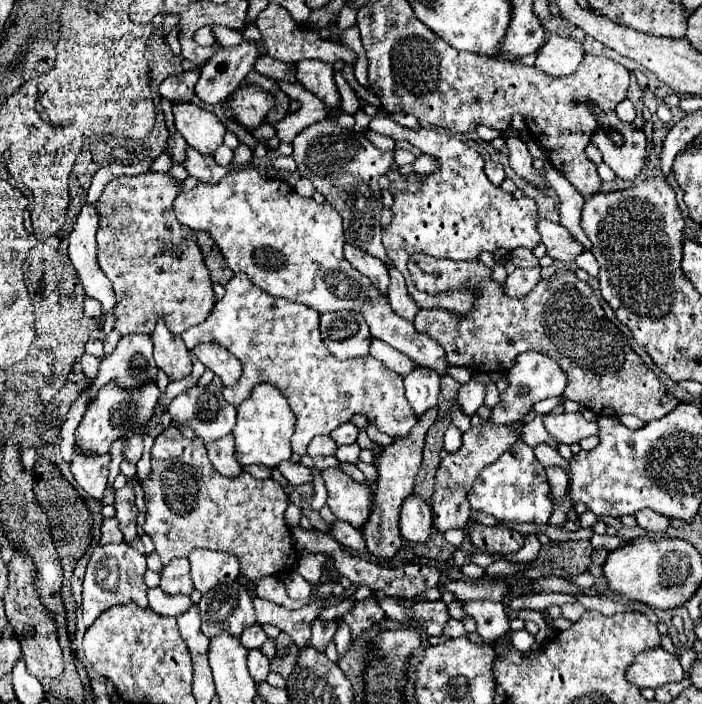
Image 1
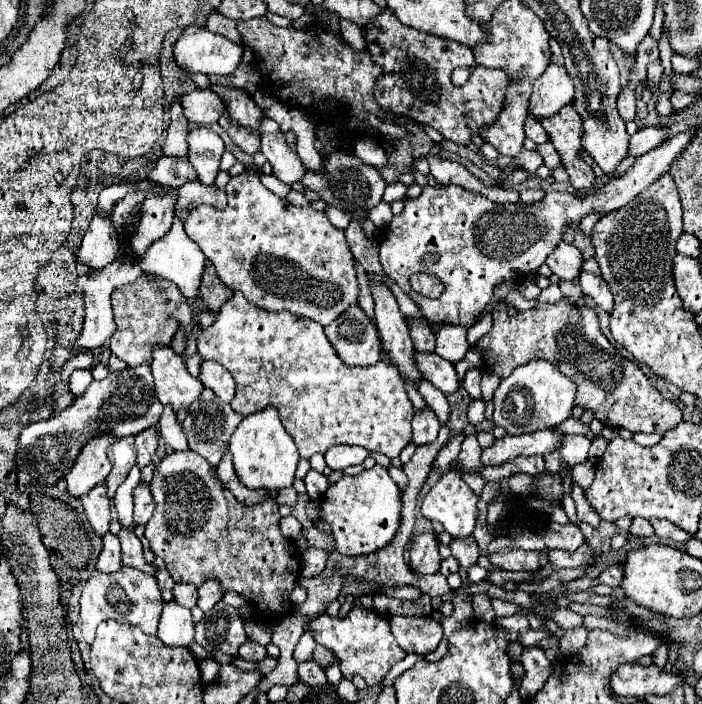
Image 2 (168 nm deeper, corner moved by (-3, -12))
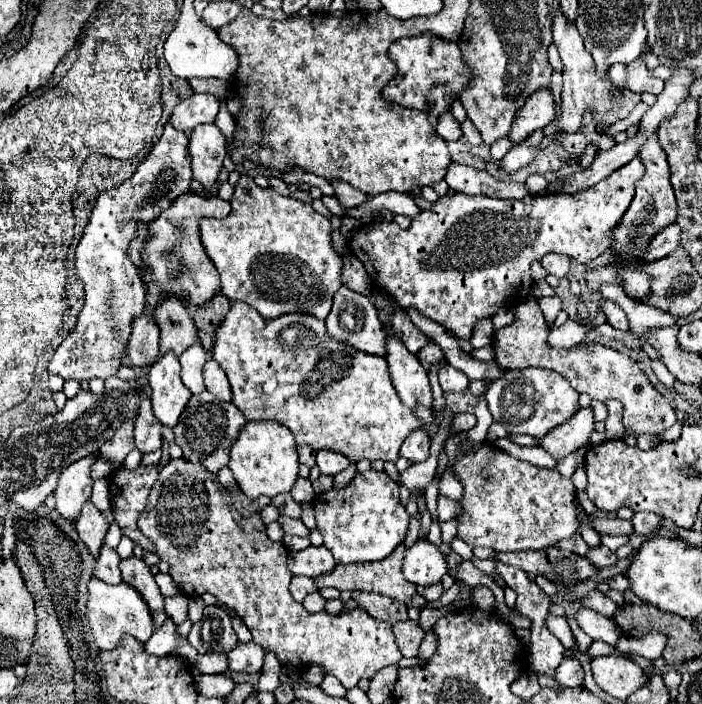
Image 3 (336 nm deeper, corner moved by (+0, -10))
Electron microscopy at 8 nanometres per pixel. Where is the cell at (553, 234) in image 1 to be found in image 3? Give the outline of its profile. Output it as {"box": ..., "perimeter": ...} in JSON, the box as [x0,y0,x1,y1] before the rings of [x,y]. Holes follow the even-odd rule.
{"box":[540,254,570,278],"perimeter":[[[546,254],[540,264],[546,268],[548,274],[554,274],[556,278],[564,278],[568,274],[568,268],[570,268],[570,258],[566,258],[564,254]]]}

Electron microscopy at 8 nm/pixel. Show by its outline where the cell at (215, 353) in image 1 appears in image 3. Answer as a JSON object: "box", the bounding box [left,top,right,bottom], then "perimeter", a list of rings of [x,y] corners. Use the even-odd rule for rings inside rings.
{"box":[204,358,232,402],"perimeter":[[[208,358],[204,364],[204,382],[206,382],[206,390],[210,390],[218,400],[224,400],[224,402],[232,400],[232,390],[230,390],[228,378],[226,378],[224,370],[220,368],[220,364],[212,358]]]}

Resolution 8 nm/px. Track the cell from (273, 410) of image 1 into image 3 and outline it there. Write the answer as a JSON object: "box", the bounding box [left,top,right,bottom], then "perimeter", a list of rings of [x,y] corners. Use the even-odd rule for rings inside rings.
{"box":[230,422,298,498],"perimeter":[[[246,422],[246,426],[240,430],[236,442],[230,448],[230,464],[238,486],[242,492],[250,498],[258,498],[260,494],[266,494],[274,498],[276,494],[290,492],[294,480],[298,478],[298,452],[296,442],[290,430],[282,426],[280,422]]]}

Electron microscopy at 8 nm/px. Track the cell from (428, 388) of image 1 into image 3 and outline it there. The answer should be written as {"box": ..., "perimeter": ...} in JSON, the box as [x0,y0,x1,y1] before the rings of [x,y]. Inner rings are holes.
{"box":[400,428,430,462],"perimeter":[[[418,428],[404,440],[400,448],[400,456],[412,462],[422,462],[428,458],[428,450],[430,450],[430,436],[424,428]]]}

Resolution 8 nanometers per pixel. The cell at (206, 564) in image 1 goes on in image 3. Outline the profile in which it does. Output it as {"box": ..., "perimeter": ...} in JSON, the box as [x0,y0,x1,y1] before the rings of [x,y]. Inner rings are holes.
{"box":[188,596,204,622],"perimeter":[[[200,596],[190,598],[190,606],[188,606],[188,616],[192,622],[198,622],[202,618],[202,610],[204,610],[204,602]]]}

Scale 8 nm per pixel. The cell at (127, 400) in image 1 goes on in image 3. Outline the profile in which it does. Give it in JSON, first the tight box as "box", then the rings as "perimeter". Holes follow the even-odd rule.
{"box":[54,454,98,520],"perimeter":[[[98,454],[80,458],[78,462],[70,464],[60,480],[58,480],[58,488],[54,492],[56,496],[56,510],[62,514],[62,518],[68,520],[76,520],[80,516],[80,510],[84,506],[84,502],[90,498],[92,494],[92,464],[98,460]]]}

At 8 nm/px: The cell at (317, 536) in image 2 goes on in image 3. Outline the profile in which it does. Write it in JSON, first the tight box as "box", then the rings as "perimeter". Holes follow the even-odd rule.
{"box":[278,516,310,538],"perimeter":[[[280,516],[278,520],[284,528],[286,534],[292,534],[292,536],[302,536],[302,538],[308,538],[310,536],[310,530],[304,526],[302,520],[296,520],[296,518],[288,518],[288,516]]]}

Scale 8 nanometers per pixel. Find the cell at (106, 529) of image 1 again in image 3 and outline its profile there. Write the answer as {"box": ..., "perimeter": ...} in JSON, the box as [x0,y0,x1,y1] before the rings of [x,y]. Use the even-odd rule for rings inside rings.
{"box":[94,544,120,584],"perimeter":[[[108,544],[102,546],[98,558],[96,558],[96,566],[94,566],[94,576],[106,584],[120,584],[120,568],[118,568],[120,556],[114,548],[110,548]]]}

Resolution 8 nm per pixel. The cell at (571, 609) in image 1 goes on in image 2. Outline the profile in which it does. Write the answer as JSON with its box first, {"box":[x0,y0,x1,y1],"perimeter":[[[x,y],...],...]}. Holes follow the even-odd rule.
{"box":[559,628,587,656],"perimeter":[[[575,628],[575,630],[565,630],[563,638],[559,640],[561,646],[561,654],[563,656],[575,656],[587,642],[587,628]]]}

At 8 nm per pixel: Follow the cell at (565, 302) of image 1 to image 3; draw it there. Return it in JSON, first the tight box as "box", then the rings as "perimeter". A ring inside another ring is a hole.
{"box":[492,296,676,436],"perimeter":[[[528,296],[524,302],[514,306],[514,322],[506,328],[496,330],[492,336],[496,364],[502,370],[516,370],[528,366],[550,368],[562,374],[576,392],[588,394],[592,400],[622,402],[624,404],[622,424],[626,430],[634,434],[658,436],[676,424],[674,406],[648,382],[644,372],[626,352],[618,352],[602,344],[578,344],[568,350],[564,348],[558,350],[548,346],[548,334],[550,334],[550,326],[544,318],[544,312],[538,306],[538,300],[534,296]]]}

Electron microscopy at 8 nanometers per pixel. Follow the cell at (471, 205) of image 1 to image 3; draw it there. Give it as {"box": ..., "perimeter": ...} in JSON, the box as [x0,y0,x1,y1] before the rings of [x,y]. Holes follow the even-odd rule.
{"box":[350,156,644,340],"perimeter":[[[636,156],[606,180],[576,194],[538,194],[522,200],[498,200],[466,194],[440,196],[430,208],[420,210],[420,214],[412,218],[408,230],[402,230],[396,222],[386,220],[364,224],[356,236],[352,236],[350,250],[358,260],[362,260],[374,286],[394,294],[402,308],[414,306],[424,316],[446,326],[454,336],[468,340],[478,320],[494,316],[502,306],[512,308],[530,294],[530,266],[544,254],[566,254],[582,264],[588,264],[590,260],[598,258],[598,254],[604,254],[612,242],[610,230],[630,206],[634,184],[644,176],[644,172],[644,162],[640,162]]]}

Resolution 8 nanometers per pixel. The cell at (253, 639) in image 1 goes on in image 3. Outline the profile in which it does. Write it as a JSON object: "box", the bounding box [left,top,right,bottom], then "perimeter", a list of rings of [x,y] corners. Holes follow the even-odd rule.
{"box":[228,642,264,672],"perimeter":[[[240,642],[234,650],[228,652],[228,668],[230,670],[260,672],[262,660],[264,660],[264,650],[254,642],[246,642],[246,644]]]}

